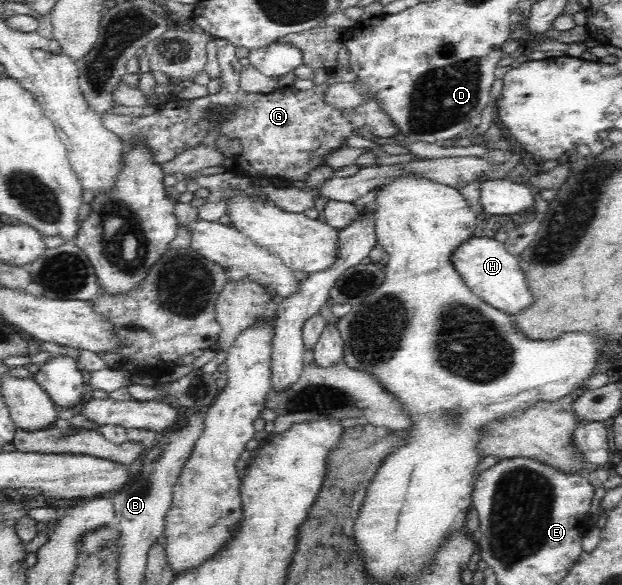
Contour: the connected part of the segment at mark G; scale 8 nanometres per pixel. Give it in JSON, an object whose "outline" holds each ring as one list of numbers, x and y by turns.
{"outline":[[217,37,214,40,218,50,216,57,221,66,219,93,197,99,174,97,163,102,153,114,146,116,103,114,102,123,105,128,120,136,124,144,133,144,137,136,143,136,155,160,163,165,188,146,199,144,218,126,219,136,227,136,230,141,239,140,243,146,243,154,235,162,234,170,256,179,280,177,291,183,307,180,311,169,323,166,325,157,332,150,347,145,347,138,357,134,353,130,367,130,381,138,393,138,401,134,393,117,385,111,384,104,373,91,365,93,365,100,348,109,339,108,325,100,329,87,338,83,355,85,358,82,358,77,349,65,336,65,329,70,327,80,321,86,310,90,289,87,271,94,249,94,240,88,243,66,235,54,236,46,229,40]]}

